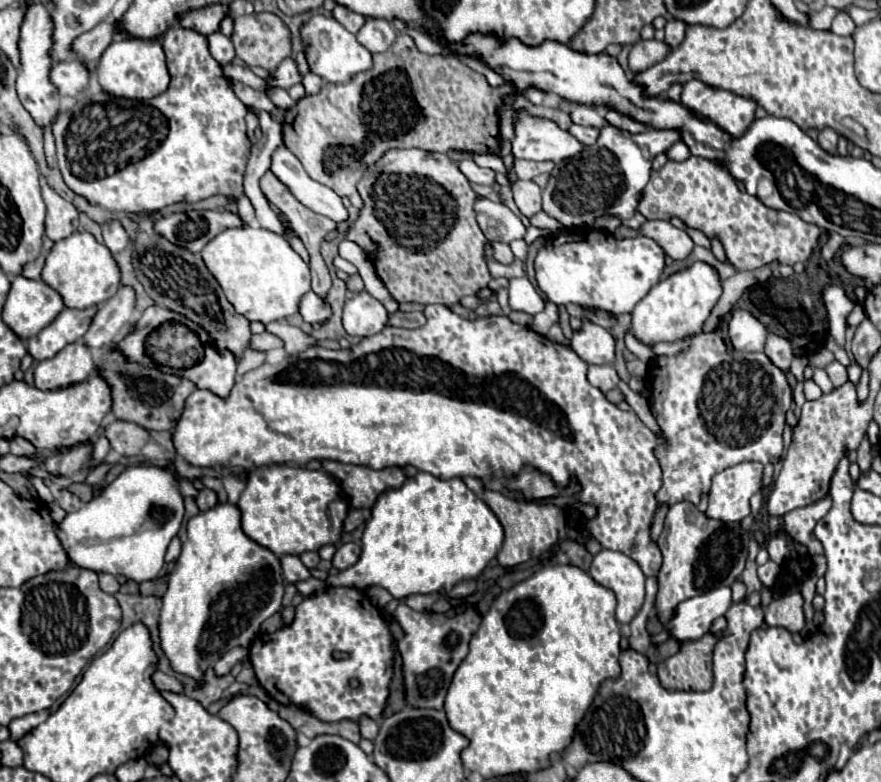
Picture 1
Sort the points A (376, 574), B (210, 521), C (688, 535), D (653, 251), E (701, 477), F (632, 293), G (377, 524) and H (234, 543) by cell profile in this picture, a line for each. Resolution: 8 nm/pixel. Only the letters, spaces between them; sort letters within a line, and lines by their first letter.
A G
B H
C
D F
E

